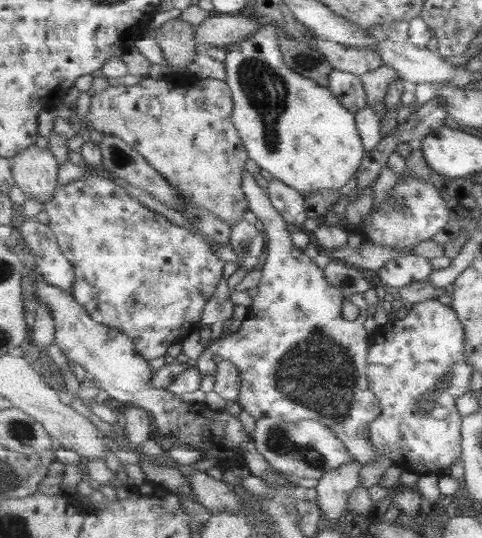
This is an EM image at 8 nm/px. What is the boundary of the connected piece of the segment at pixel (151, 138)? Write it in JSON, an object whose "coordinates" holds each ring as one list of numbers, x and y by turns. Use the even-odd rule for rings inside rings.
{"coordinates":[[168,71,163,77,154,79,144,76,131,86,111,86,105,91,91,94,92,104,85,118,73,114,67,119,56,117,53,131,70,138,80,135,81,122,89,129,96,129,104,134,117,136,137,149,147,161,167,178,167,181,181,190,182,196,213,212,233,227,239,223,247,211,248,196,244,192,245,161,248,158,247,148,241,139,240,131,234,123,232,88,222,79,202,78,198,80,193,74,181,71]]}

